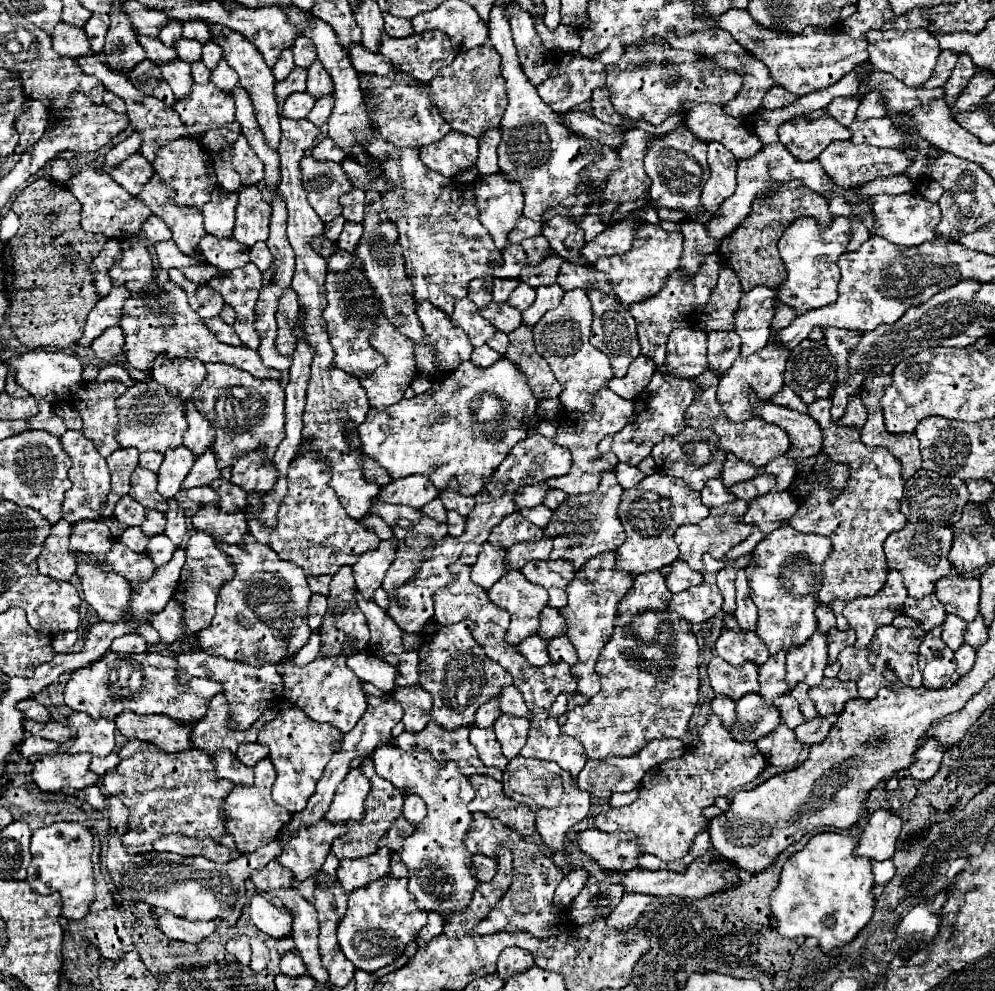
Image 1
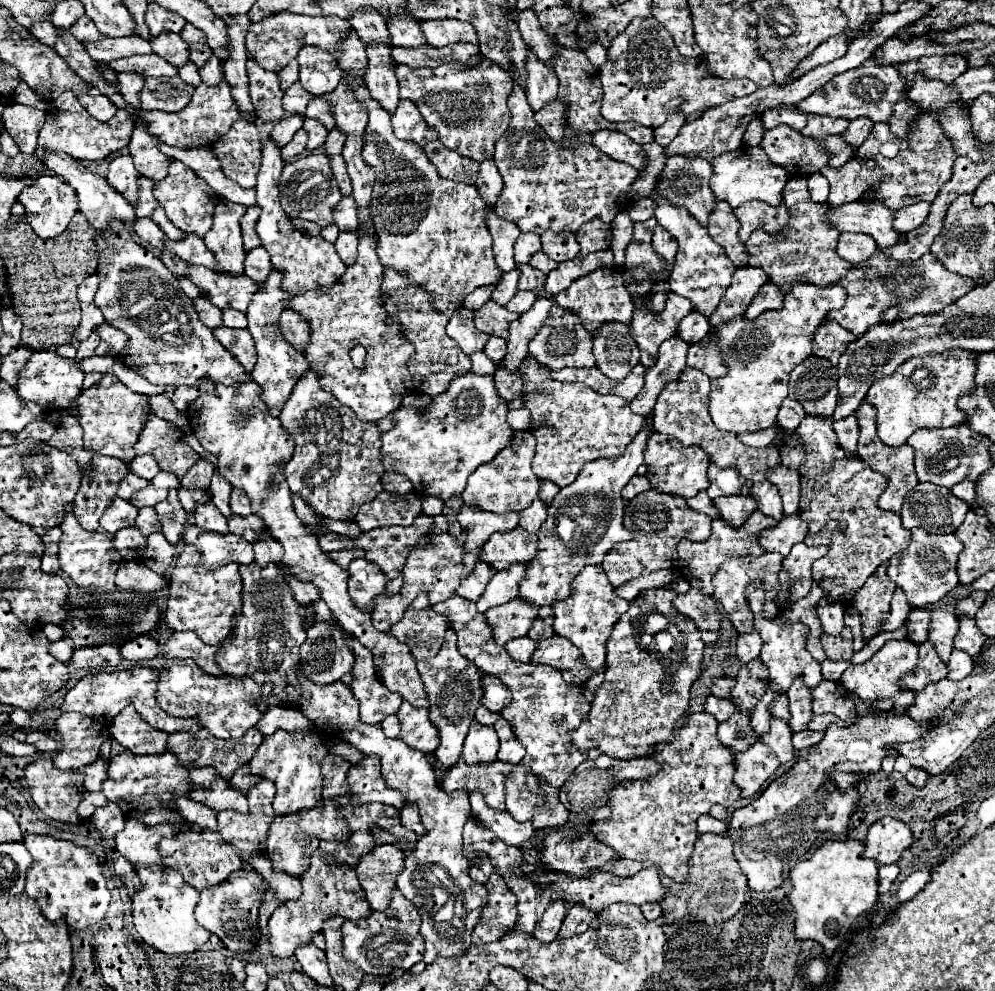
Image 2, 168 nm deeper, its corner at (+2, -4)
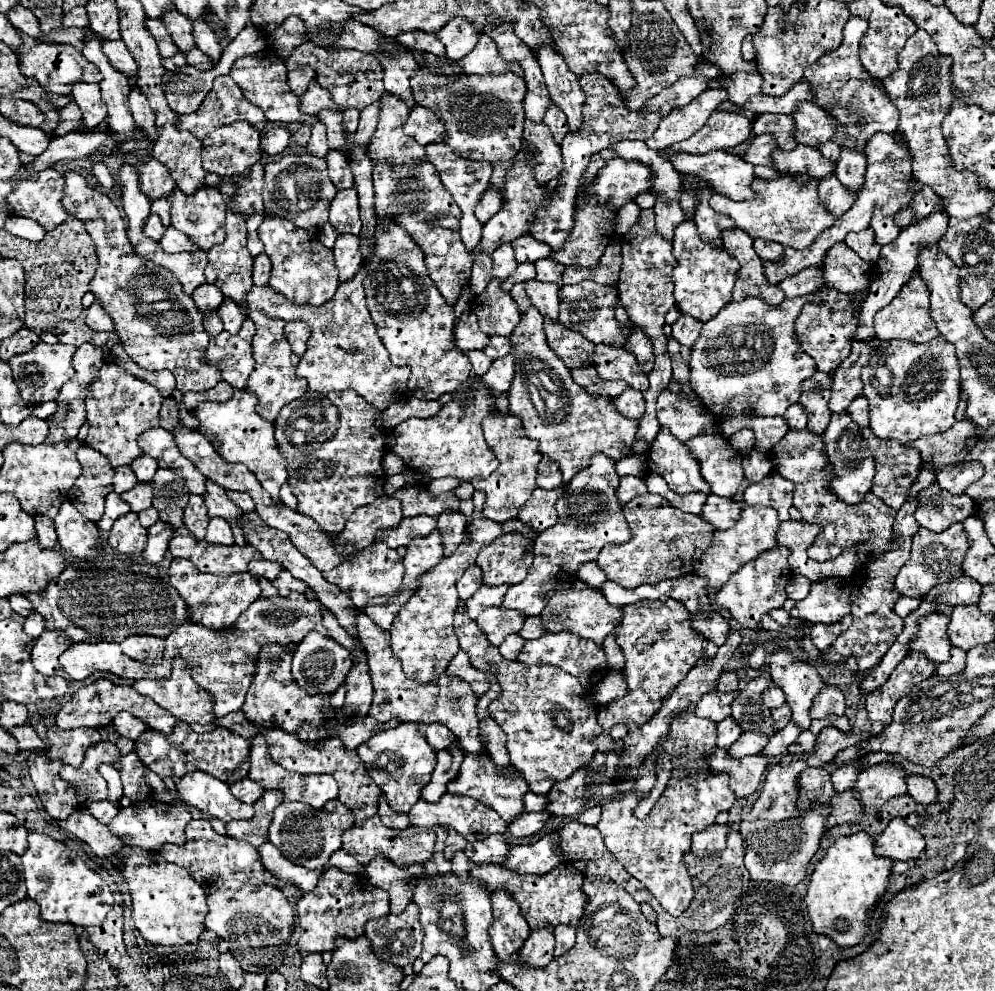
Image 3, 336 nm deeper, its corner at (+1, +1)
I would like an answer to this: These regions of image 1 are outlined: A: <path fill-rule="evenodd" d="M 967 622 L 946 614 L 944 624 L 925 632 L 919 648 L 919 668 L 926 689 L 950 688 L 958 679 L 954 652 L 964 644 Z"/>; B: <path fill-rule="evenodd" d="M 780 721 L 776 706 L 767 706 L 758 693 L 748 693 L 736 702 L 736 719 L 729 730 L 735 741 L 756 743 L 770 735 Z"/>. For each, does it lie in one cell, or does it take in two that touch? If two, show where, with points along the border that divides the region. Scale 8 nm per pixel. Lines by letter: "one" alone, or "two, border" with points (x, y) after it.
A: two, border (942, 626), (940, 638), (953, 652)
B: one

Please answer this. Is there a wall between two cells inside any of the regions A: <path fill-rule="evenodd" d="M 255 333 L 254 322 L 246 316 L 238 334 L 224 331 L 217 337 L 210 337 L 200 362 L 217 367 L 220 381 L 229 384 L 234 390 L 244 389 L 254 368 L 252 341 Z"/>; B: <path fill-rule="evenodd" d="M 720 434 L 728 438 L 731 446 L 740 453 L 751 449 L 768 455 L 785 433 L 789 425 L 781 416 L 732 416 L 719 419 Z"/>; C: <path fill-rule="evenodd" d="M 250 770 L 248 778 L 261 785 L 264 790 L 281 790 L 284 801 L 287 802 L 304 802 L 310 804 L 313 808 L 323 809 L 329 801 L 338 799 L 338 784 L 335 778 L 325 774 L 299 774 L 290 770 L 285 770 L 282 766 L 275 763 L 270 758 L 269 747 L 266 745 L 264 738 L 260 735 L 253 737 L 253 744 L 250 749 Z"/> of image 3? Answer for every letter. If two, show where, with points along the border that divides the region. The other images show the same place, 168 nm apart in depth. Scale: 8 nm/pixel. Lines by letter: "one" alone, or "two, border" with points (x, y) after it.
A: one
B: two, border (729, 438), (739, 429), (750, 429), (754, 433), (754, 448)
C: one

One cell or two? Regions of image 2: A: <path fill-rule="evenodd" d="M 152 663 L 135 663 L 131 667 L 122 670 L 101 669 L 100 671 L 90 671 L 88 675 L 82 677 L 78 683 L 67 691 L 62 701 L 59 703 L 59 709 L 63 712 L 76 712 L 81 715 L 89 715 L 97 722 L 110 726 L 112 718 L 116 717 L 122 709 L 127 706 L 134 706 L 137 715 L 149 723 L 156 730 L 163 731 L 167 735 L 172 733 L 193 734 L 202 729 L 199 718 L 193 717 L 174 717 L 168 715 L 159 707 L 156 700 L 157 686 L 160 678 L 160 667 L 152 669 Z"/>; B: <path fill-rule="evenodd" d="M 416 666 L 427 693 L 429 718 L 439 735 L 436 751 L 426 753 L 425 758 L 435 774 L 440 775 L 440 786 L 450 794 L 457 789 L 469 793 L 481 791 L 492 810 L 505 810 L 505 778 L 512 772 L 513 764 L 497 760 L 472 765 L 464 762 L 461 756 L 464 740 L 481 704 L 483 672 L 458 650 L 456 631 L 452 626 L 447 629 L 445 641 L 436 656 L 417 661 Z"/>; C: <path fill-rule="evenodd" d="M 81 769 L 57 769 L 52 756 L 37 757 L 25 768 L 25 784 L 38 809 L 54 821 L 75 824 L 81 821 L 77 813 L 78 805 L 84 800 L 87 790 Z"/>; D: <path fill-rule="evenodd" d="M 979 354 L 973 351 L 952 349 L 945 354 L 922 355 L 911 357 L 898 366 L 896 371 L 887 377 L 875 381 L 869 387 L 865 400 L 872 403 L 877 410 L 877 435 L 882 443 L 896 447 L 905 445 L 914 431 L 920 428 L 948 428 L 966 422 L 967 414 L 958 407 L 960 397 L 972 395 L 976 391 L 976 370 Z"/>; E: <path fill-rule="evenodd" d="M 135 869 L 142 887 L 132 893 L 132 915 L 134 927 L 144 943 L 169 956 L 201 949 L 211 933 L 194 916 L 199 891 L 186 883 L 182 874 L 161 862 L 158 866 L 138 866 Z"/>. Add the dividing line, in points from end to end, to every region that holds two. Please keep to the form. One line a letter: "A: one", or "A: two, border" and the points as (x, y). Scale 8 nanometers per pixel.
A: one
B: two, border (432, 752), (435, 754), (437, 765), (441, 768), (450, 766), (461, 756)
C: one
D: one
E: one

